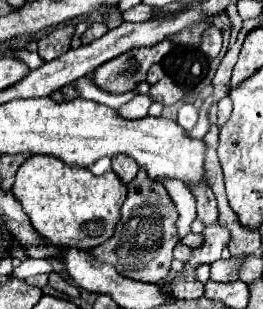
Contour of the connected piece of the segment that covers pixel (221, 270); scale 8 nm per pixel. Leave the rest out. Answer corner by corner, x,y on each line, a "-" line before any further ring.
242,256
240,258
228,258
228,260
216,260
214,264
210,264
210,280
214,280
214,282
238,280
242,260
244,260

